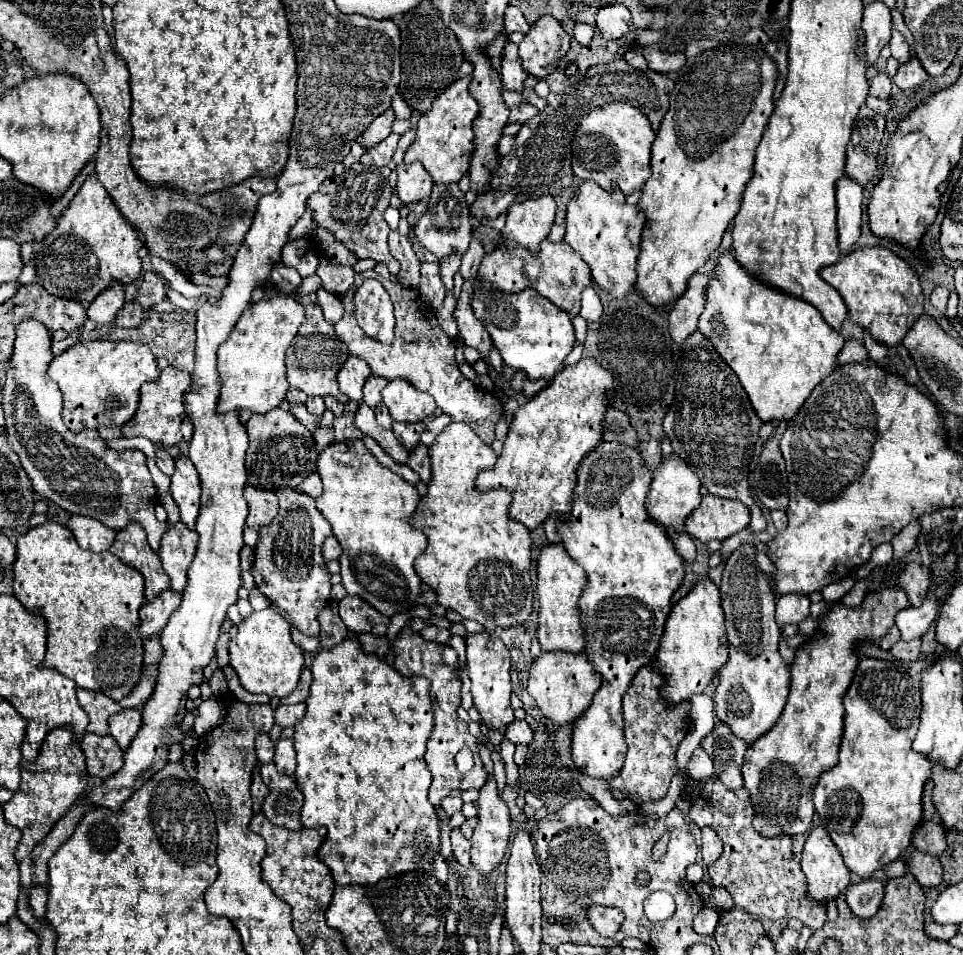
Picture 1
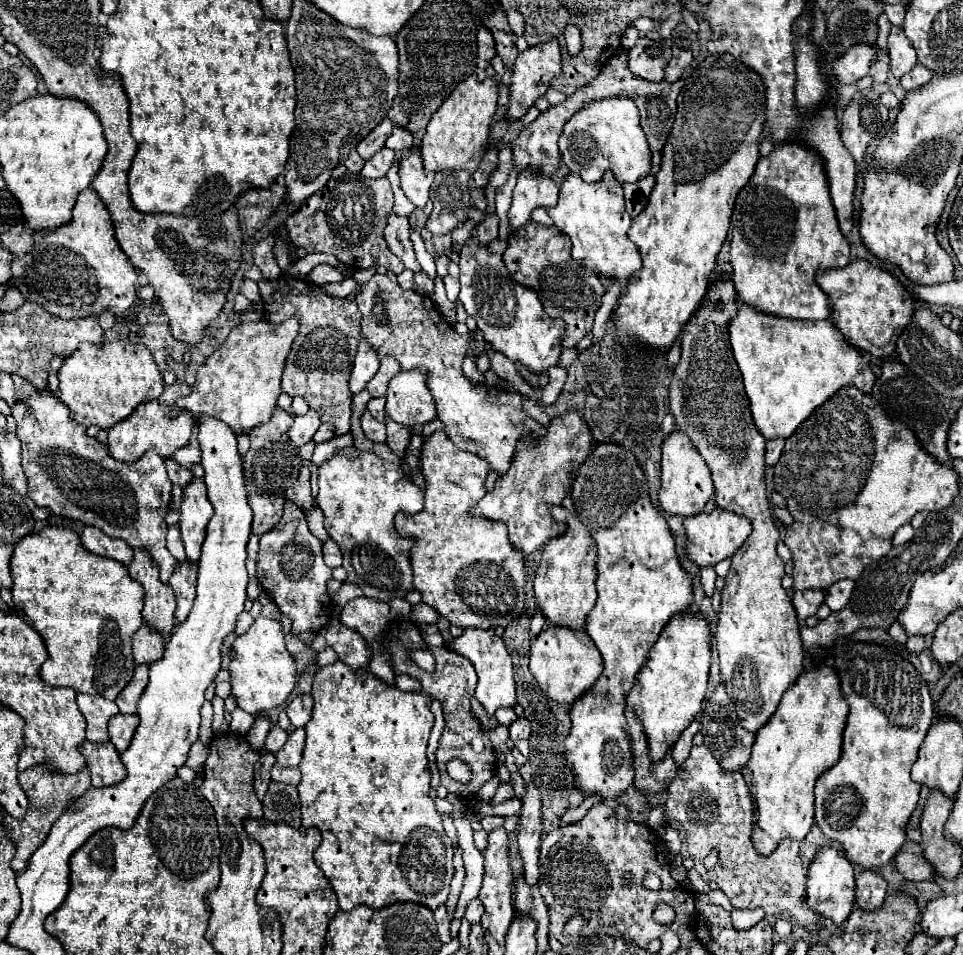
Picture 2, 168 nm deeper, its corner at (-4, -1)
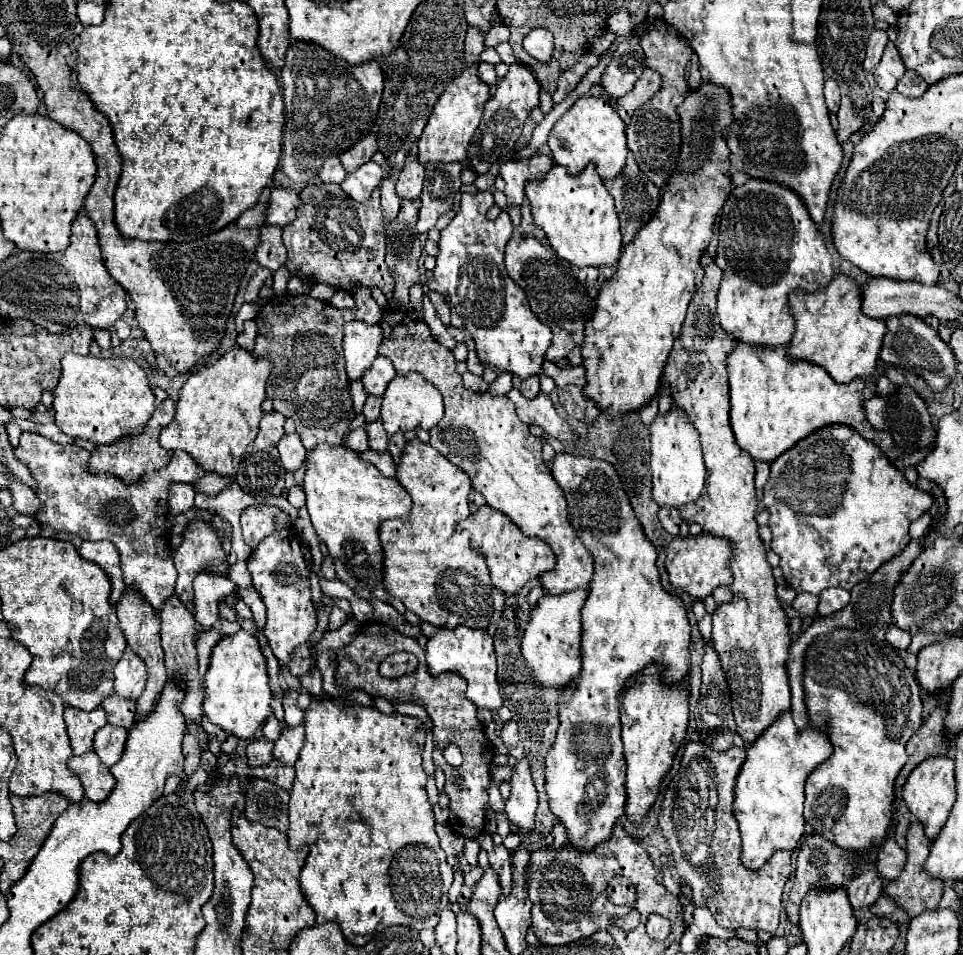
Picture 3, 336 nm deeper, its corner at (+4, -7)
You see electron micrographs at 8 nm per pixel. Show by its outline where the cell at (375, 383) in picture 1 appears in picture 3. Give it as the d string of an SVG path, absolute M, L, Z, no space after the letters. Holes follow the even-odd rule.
M376 357L374 365L362 375L362 383L364 383L364 391L368 395L374 397L382 397L386 391L386 385L394 379L396 371L392 367L392 363L386 357Z

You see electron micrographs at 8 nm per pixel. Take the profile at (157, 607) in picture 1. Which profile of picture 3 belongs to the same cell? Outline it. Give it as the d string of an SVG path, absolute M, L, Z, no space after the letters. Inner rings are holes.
M124 651L124 657L114 667L114 691L128 699L138 699L146 687L146 665L132 653Z

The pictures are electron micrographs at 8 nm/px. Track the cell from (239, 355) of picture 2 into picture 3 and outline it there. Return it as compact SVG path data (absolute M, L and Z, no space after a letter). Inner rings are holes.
M238 343L230 347L222 357L216 359L214 365L206 365L190 375L190 379L180 389L180 399L176 403L176 415L160 433L160 445L168 451L184 449L188 451L202 467L204 471L216 471L220 475L234 477L238 471L238 463L246 451L246 447L256 439L258 435L258 423L264 415L262 403L266 399L266 379L272 369L272 363L268 359L256 359L250 351L240 347Z

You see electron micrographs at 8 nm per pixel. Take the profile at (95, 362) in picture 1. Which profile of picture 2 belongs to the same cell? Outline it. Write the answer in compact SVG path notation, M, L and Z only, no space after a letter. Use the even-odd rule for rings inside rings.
M128 341L90 345L82 343L58 371L60 401L70 409L70 417L84 425L98 425L110 429L112 425L126 419L140 403L158 399L164 391L162 373L158 371L152 353L144 345Z

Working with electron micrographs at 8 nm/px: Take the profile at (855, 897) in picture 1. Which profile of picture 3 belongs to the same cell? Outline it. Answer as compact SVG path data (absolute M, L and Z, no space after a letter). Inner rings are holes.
M874 871L860 873L860 875L852 877L852 881L848 881L846 891L848 891L848 899L850 899L850 905L854 911L868 909L882 895L880 875Z

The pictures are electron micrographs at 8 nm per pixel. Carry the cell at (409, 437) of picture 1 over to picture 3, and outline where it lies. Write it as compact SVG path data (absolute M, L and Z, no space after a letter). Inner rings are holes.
M374 421L374 423L368 423L366 425L366 431L368 431L368 439L370 439L370 449L378 451L378 453L386 453L388 451L388 435L382 427L382 421Z

